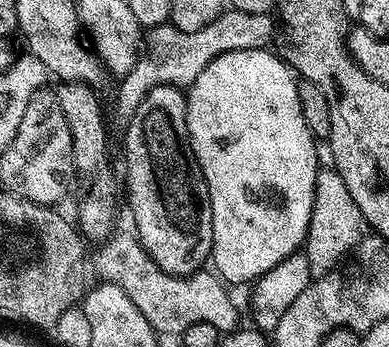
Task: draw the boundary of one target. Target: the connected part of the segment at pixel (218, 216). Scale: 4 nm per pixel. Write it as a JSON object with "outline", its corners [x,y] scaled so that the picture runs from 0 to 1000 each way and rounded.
{"outline":[[[658,138],[571,153],[550,176],[540,176],[540,187],[530,187],[530,199],[519,199],[519,210],[509,210],[509,222],[496,233],[494,248],[481,254],[478,360],[483,363],[483,392],[488,395],[499,452],[524,501],[524,519],[535,536],[540,591],[545,594],[550,683],[545,686],[540,758],[553,790],[578,818],[645,818],[686,787],[689,778],[704,775],[730,744],[769,726],[781,709],[781,686],[792,677],[797,614],[807,591],[807,533],[812,530],[812,496],[817,490],[817,473],[812,473],[812,421],[817,421],[817,412],[776,337],[776,303],[766,291],[766,256],[761,254],[763,236],[763,219],[722,161],[717,170],[699,150],[699,141]]]}

